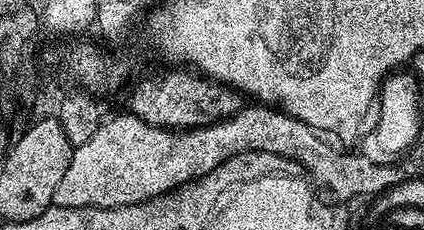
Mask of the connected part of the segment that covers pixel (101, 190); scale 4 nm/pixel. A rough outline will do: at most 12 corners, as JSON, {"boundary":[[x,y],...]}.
{"boundary":[[242,106],[189,131],[130,113],[72,150],[69,209],[148,202],[249,147],[295,155],[345,197],[405,179],[299,119]]}

